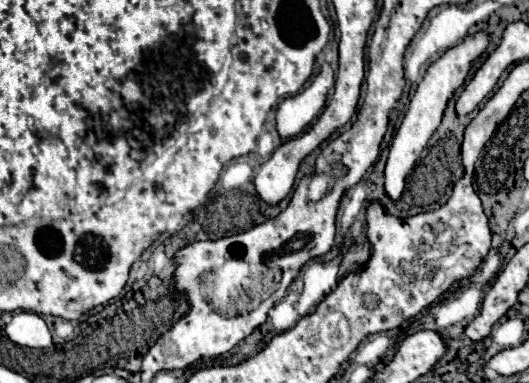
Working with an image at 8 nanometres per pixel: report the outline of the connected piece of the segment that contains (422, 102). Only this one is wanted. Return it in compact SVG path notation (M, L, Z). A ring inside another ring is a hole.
M478 32L470 38L466 38L462 44L446 50L428 68L424 80L420 82L420 86L410 102L410 110L406 112L406 118L402 120L402 126L394 136L392 148L389 148L388 162L386 162L386 170L384 170L384 186L386 186L386 192L390 198L400 198L400 194L404 190L404 180L406 180L408 172L414 168L414 162L422 154L430 136L437 130L438 124L442 120L442 112L446 108L446 102L452 98L454 90L464 82L474 60L482 56L482 50L486 48L486 44L488 44L488 36L484 32Z

